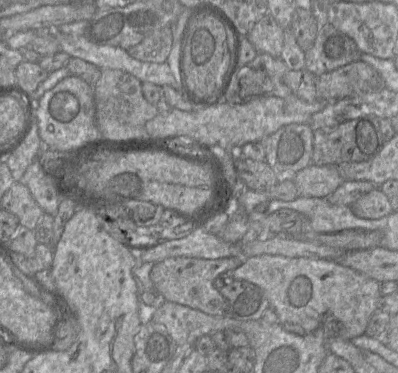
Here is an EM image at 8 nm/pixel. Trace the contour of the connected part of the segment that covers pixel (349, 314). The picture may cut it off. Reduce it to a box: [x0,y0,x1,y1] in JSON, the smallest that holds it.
[232,254,382,349]

